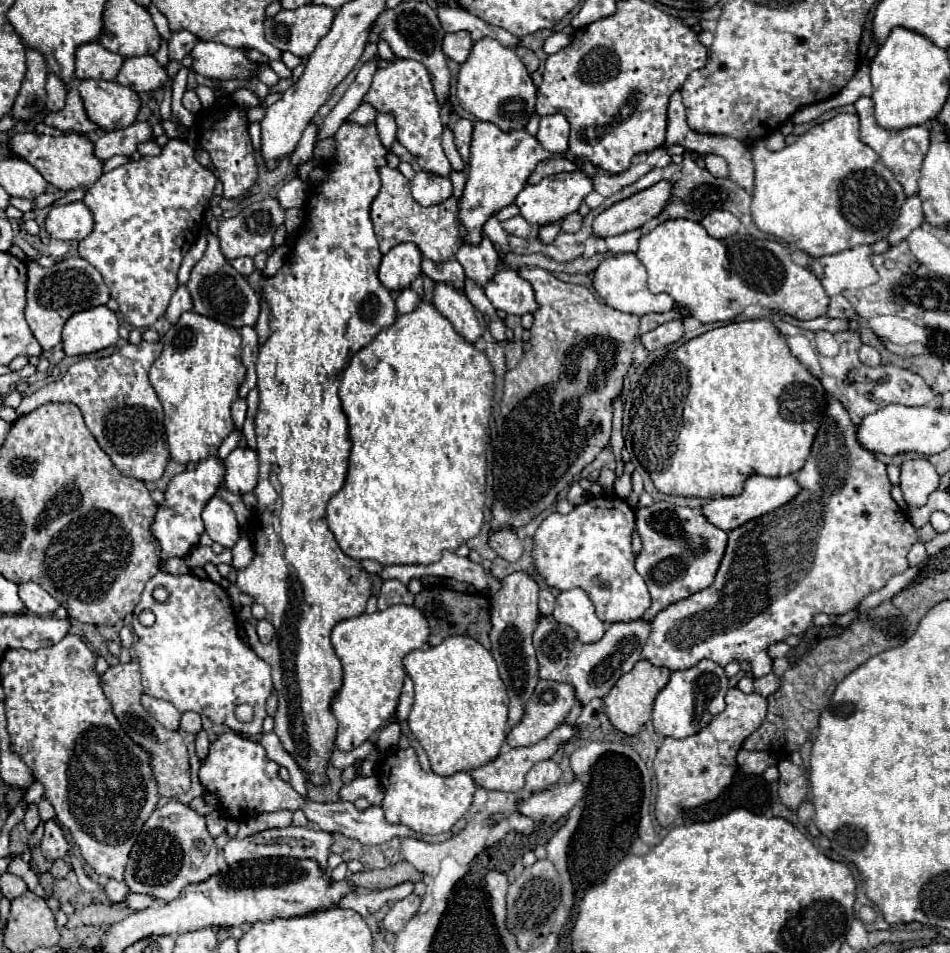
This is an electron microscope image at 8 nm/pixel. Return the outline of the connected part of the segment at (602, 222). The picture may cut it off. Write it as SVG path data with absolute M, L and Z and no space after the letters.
M663 179L649 189L643 189L629 199L611 205L607 211L595 217L593 233L597 237L611 237L643 227L665 209L667 201L671 199L671 191L673 183Z

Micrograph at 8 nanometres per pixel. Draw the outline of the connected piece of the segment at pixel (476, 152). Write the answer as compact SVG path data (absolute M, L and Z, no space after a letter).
M475 121L475 129L473 129L473 141L471 141L471 161L469 161L469 181L465 185L463 197L459 199L459 221L465 225L467 235L465 239L469 243L479 243L479 239L483 237L483 223L499 209L507 207L513 203L515 195L523 189L523 185L527 183L527 177L531 175L531 171L535 169L535 165L539 161L551 159L551 157L565 157L577 165L581 165L581 169L587 175L597 175L601 169L595 167L589 161L577 159L569 153L565 155L553 155L551 151L545 151L539 141L529 135L525 129L515 129L515 131L501 131L495 123L489 121Z

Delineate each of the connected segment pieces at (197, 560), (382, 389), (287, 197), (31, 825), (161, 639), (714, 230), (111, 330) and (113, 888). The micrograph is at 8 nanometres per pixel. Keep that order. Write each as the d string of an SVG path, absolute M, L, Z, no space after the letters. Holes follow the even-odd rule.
M197 545L185 561L187 561L187 565L193 569L193 567L203 567L205 563L213 563L213 565L219 565L219 563L231 563L231 559L233 559L233 555L231 555L229 549L225 549L223 553L213 553L211 547Z
M421 301L415 311L399 315L397 321L383 329L367 347L355 353L343 373L339 399L349 423L349 471L343 489L329 501L327 505L327 525L335 535L339 547L351 559L375 559L383 565L431 565L439 561L441 551L455 551L467 539L479 535L483 525L483 507L485 507L485 477L487 477L487 461L485 461L485 441L487 441L487 425L491 417L491 401L495 393L495 371L491 367L489 357L483 351L475 351L473 343L465 341L451 325L447 317L443 317L431 303Z
M293 177L291 181L287 181L281 187L281 191L277 193L277 199L279 199L279 203L283 203L285 209L303 207L305 205L305 193L307 193L305 183L299 177Z
M29 803L23 823L25 823L25 827L27 827L29 831L35 831L35 827L39 825L39 811L37 811L37 805L35 805L35 803Z
M159 571L155 577L151 577L145 585L145 591L141 595L139 605L135 607L133 613L133 631L137 635L135 643L135 653L139 657L141 665L141 681L143 681L143 693L165 699L173 703L181 713L183 711L195 711L199 715L207 715L213 723L227 725L235 733L243 735L259 735L263 719L267 717L265 713L265 701L271 695L271 667L255 655L251 647L245 647L243 641L239 639L237 631L237 615L231 607L231 601L225 593L225 589L211 579L201 579L197 575L171 575L165 571ZM157 585L163 585L169 591L167 603L157 603L153 599L153 589ZM141 611L153 611L155 613L155 623L151 627L145 627L139 623L139 613ZM241 703L251 703L255 709L255 717L251 723L239 723L235 719L235 707Z
M713 211L709 213L701 225L707 229L707 233L715 239L725 239L729 235L733 235L739 229L739 219L735 215L731 215L729 211Z
M97 305L73 313L63 327L65 355L87 355L119 341L117 313L107 305Z
M109 879L109 883L105 885L105 893L107 893L107 899L111 903L119 903L125 899L125 895L129 893L129 887L123 883L123 881L115 881L115 879Z

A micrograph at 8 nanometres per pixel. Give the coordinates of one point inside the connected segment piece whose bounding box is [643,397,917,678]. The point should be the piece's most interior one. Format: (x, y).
(842, 538)

